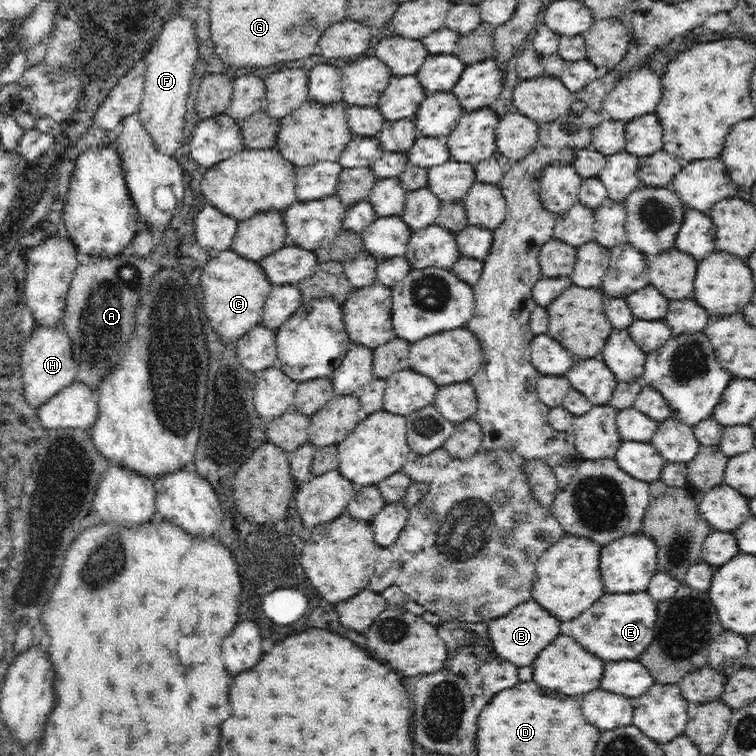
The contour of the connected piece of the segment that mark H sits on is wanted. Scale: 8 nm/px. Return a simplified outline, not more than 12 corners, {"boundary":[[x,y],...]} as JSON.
{"boundary":[[61,324],[35,328],[21,352],[23,396],[40,408],[74,382]]}

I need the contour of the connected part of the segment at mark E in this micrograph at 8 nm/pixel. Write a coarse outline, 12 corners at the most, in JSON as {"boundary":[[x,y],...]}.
{"boundary":[[604,594],[570,634],[604,662],[635,661],[654,640],[656,602]]}

